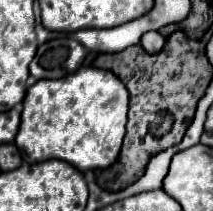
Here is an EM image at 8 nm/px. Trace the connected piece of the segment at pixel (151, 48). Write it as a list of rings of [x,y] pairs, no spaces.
[[[157,31],[145,33],[145,35],[141,37],[141,47],[143,47],[147,53],[157,53],[157,51],[163,47],[163,43],[165,43],[165,37],[159,35]]]

